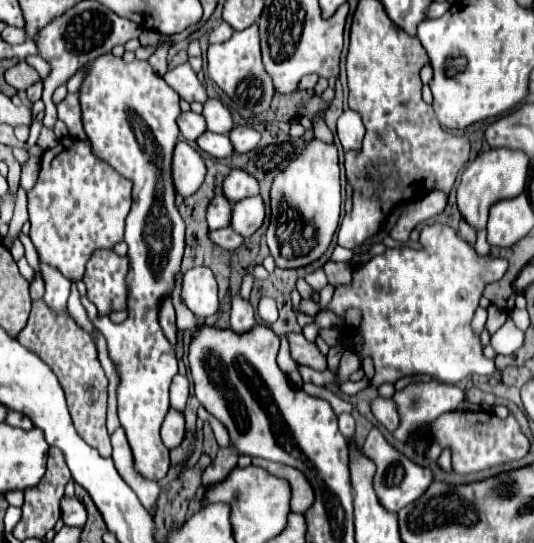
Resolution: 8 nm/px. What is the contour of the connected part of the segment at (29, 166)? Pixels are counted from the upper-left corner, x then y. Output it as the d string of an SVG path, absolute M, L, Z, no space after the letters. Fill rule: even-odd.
M30 157L30 161L22 167L20 187L22 187L24 191L30 191L30 189L34 187L34 183L36 183L36 179L38 179L38 171L40 171L40 163L38 163L38 159Z

